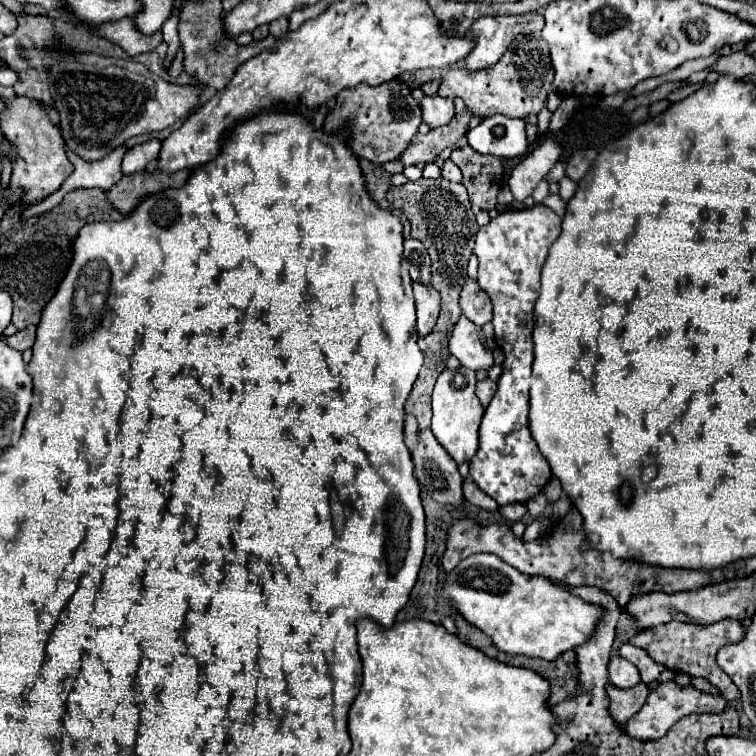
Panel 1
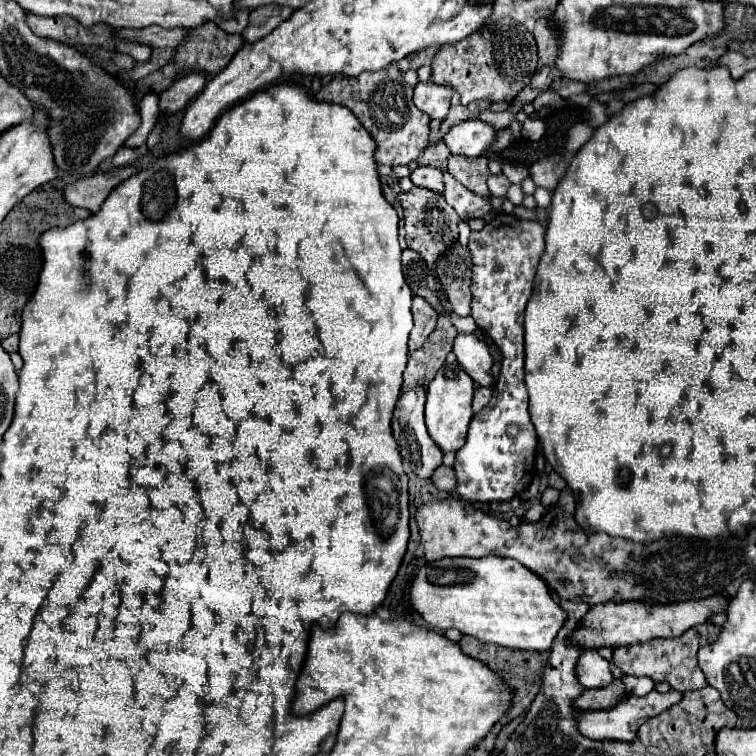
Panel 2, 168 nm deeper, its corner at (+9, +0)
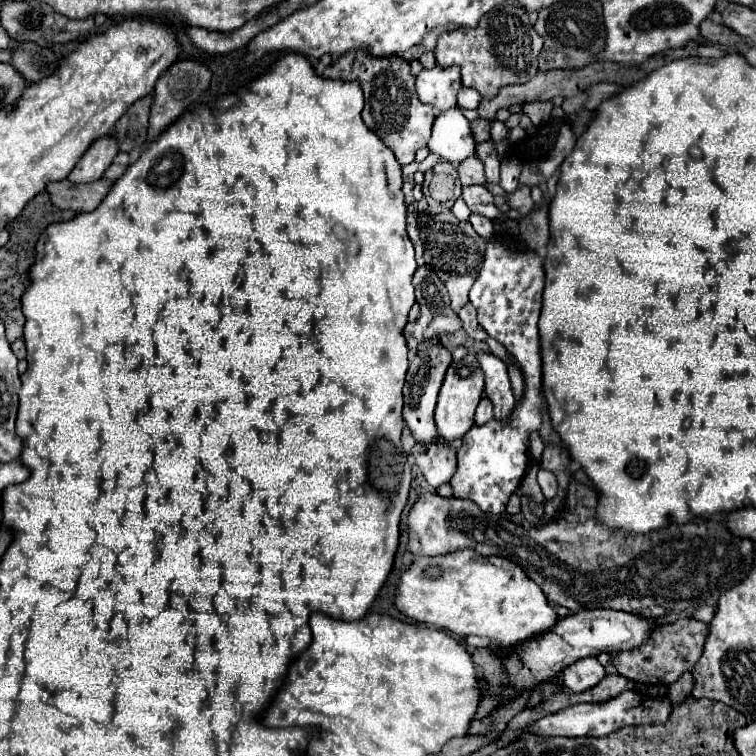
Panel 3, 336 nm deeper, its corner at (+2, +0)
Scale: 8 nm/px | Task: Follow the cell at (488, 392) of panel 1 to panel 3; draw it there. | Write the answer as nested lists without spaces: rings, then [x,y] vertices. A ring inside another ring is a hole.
[[[483,397],[477,407],[477,413],[475,413],[475,425],[483,425],[489,419],[493,419],[493,403],[487,397]]]

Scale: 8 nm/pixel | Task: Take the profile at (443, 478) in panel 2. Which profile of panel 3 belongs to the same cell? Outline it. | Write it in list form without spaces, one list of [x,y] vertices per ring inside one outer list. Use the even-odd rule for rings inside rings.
[[[417,443],[413,447],[413,457],[431,487],[441,487],[449,483],[457,469],[455,451],[443,447],[441,443],[433,443],[433,445]]]

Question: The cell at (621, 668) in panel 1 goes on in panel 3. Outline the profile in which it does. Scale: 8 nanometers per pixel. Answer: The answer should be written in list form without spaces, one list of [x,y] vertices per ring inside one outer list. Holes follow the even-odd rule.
[[[597,657],[581,659],[573,665],[569,665],[563,671],[563,685],[575,693],[581,693],[585,689],[591,689],[607,675],[605,667],[597,661]]]

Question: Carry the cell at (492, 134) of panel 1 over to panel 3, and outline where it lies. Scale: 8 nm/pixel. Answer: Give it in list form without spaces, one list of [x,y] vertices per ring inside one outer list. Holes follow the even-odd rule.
[[[449,109],[439,113],[433,125],[433,135],[429,139],[429,151],[437,153],[449,163],[461,163],[475,155],[475,139],[469,121],[459,109]]]

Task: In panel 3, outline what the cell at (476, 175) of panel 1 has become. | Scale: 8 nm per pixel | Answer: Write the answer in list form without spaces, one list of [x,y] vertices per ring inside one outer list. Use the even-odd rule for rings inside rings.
[[[469,157],[469,159],[461,161],[457,171],[459,171],[459,181],[463,185],[485,185],[487,183],[483,165],[481,165],[481,161],[477,161],[477,157]]]

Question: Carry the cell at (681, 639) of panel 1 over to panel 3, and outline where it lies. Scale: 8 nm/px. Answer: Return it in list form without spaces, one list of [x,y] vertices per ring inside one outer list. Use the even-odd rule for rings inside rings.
[[[679,619],[675,623],[663,623],[647,643],[637,649],[617,653],[613,657],[613,665],[619,675],[651,685],[671,685],[675,683],[685,671],[693,671],[691,653],[701,653],[705,639],[707,639],[709,625],[697,619]]]

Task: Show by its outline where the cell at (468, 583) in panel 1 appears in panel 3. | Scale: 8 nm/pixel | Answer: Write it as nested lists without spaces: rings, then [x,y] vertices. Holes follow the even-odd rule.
[[[467,549],[455,551],[453,555],[415,559],[399,581],[395,607],[427,627],[445,629],[461,637],[489,637],[493,645],[501,647],[521,645],[553,629],[559,619],[541,587],[517,563],[503,557],[467,555]]]

